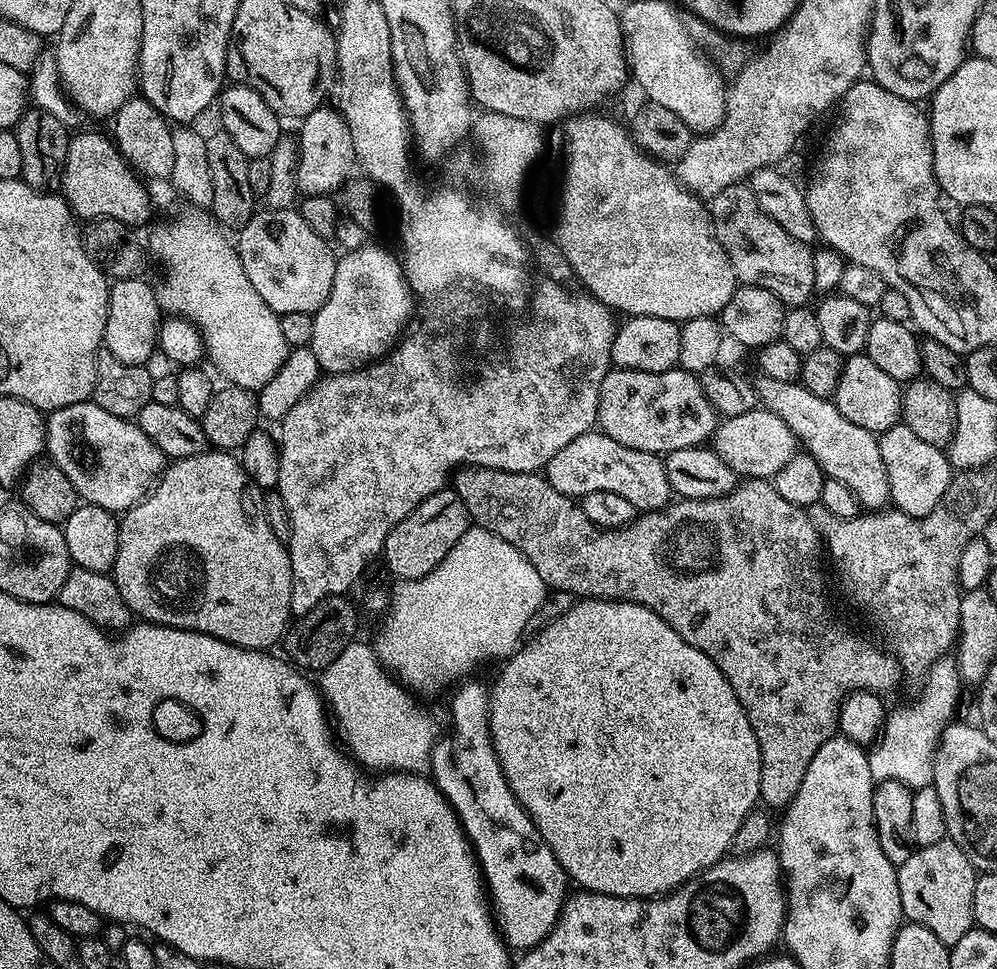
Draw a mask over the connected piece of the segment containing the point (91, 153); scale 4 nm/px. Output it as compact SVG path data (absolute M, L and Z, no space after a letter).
M80 132L69 139L64 177L60 183L62 195L72 207L73 216L81 221L113 220L140 230L154 213L145 181L124 161L115 140L105 133L104 136L100 132Z

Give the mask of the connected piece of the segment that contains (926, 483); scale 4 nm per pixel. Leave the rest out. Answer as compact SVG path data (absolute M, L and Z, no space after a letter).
M902 422L896 424L890 430L879 433L878 439L880 441L882 466L885 467L886 478L890 486L891 503L899 511L911 516L930 514L930 510L934 510L934 506L938 506L942 494L946 494L946 490L950 486L954 475L954 465L949 462L947 455L941 449L935 448L927 442L922 442L922 438L918 438L918 434L914 434L914 430L910 430Z

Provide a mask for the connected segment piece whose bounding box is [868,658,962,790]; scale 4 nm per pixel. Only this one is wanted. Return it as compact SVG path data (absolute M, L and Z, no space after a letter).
M941 658L936 661L923 677L924 689L913 704L904 704L887 713L884 731L878 743L868 752L868 761L873 777L903 780L915 790L931 785L936 761L936 745L944 729L953 723L956 703L960 700L962 677L957 671L957 661Z

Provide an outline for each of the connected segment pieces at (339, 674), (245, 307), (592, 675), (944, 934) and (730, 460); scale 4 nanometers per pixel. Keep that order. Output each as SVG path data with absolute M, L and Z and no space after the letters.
M360 643L348 644L346 650L342 650L342 654L338 654L338 658L334 658L334 662L330 662L330 666L318 676L321 693L330 703L334 716L336 711L336 716L340 719L340 728L348 742L347 749L361 765L369 764L372 768L380 768L376 770L427 773L432 767L432 751L441 739L442 731L436 725L435 718L419 704L421 701L389 675L377 659L373 645Z
M185 205L172 218L158 223L146 240L149 253L153 253L164 268L164 278L156 288L156 301L165 315L187 321L200 333L206 360L208 356L229 385L259 390L282 370L290 349L278 327L279 315L262 302L258 290L254 290L250 278L246 278L237 245L233 241L231 244L227 235L229 233L216 223L211 211L195 205Z
M577 599L573 608L567 610L566 614L562 614L554 622L550 622L540 629L531 639L521 643L520 647L503 661L502 667L504 669L501 670L500 677L496 680L496 685L490 688L488 733L492 736L492 748L496 752L504 780L510 786L514 798L524 807L526 814L534 822L538 834L542 834L546 846L550 846L554 858L562 866L565 877L571 883L573 880L576 886L590 892L601 892L602 894L621 896L622 898L630 898L631 896L651 898L663 896L665 892L672 891L673 888L684 884L692 876L704 872L710 866L714 866L720 860L725 859L732 847L734 834L738 834L738 826L742 826L742 818L746 818L746 814L753 812L760 800L760 747L758 746L758 738L750 726L750 718L746 718L746 710L742 706L742 702L738 702L738 694L734 694L734 690L730 686L730 682L726 682L722 670L718 670L718 666L714 666L714 662L710 662L710 658L706 658L706 654L702 654L702 650L694 650L694 646L687 644L674 629L666 622L662 622L662 618L658 618L658 614L646 610L646 606L631 604L625 600Z
M945 838L917 847L896 870L903 919L909 924L926 926L938 942L949 946L958 943L974 927L972 915L977 875L972 859L953 840Z
M754 406L748 412L737 416L721 419L716 425L715 432L710 437L710 447L716 452L718 458L736 472L737 477L754 480L768 480L775 477L778 470L786 464L797 451L798 441L784 422L776 414L770 414L762 406Z

